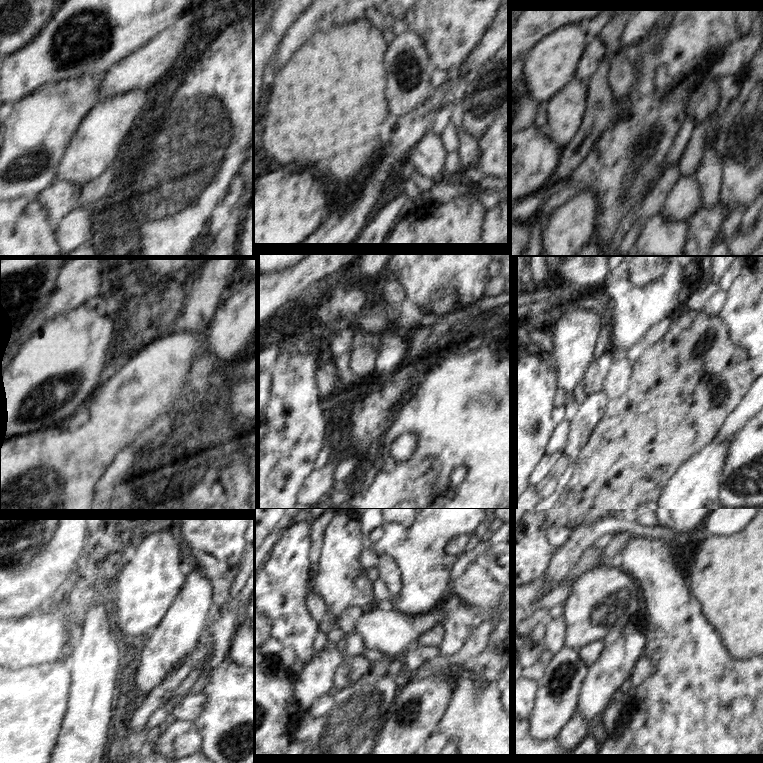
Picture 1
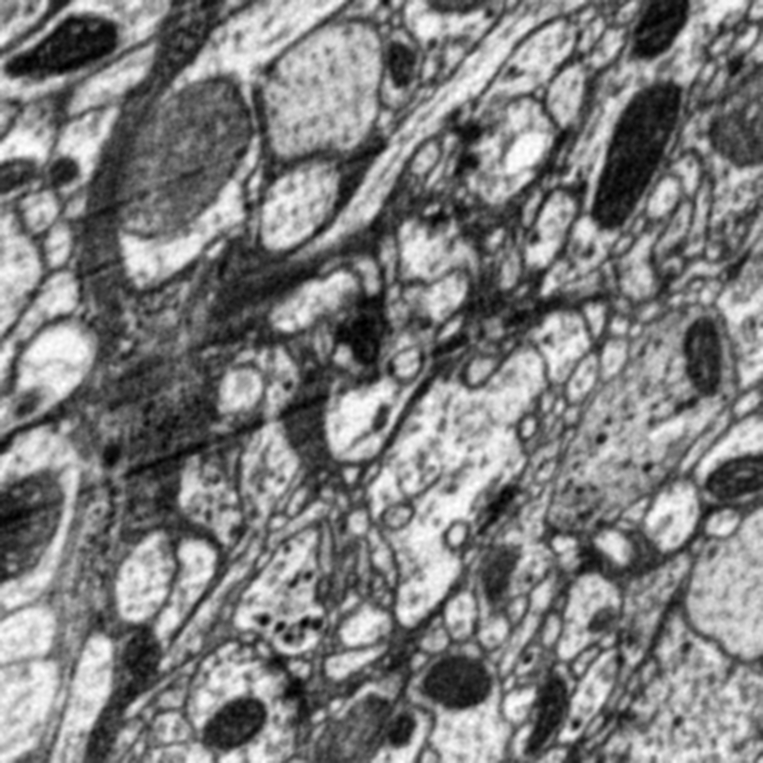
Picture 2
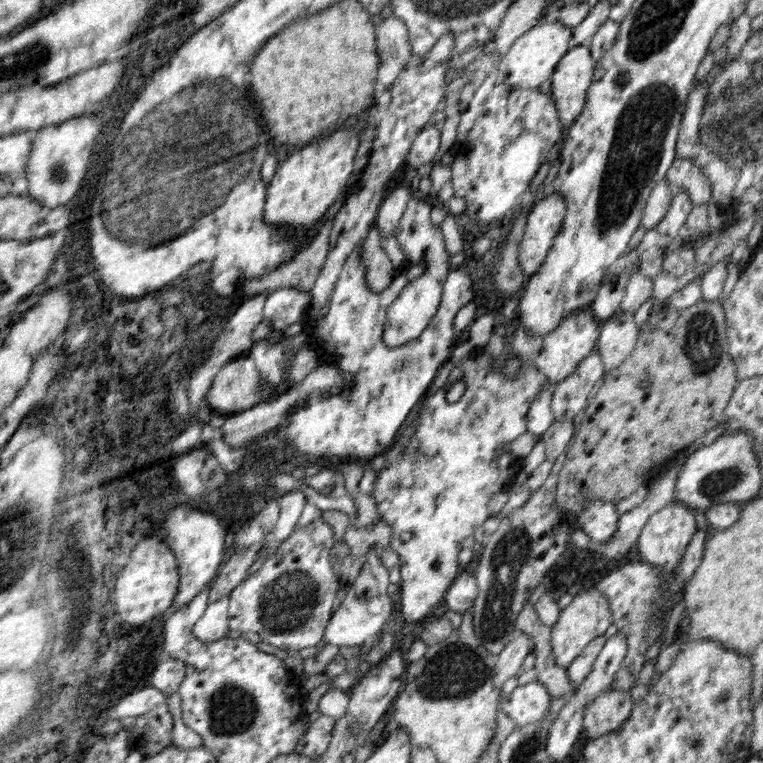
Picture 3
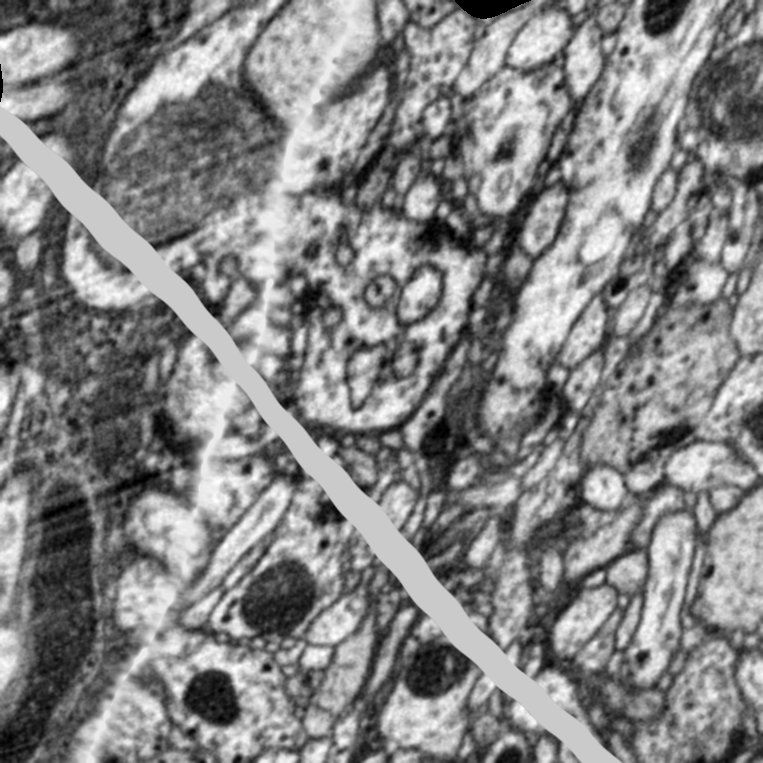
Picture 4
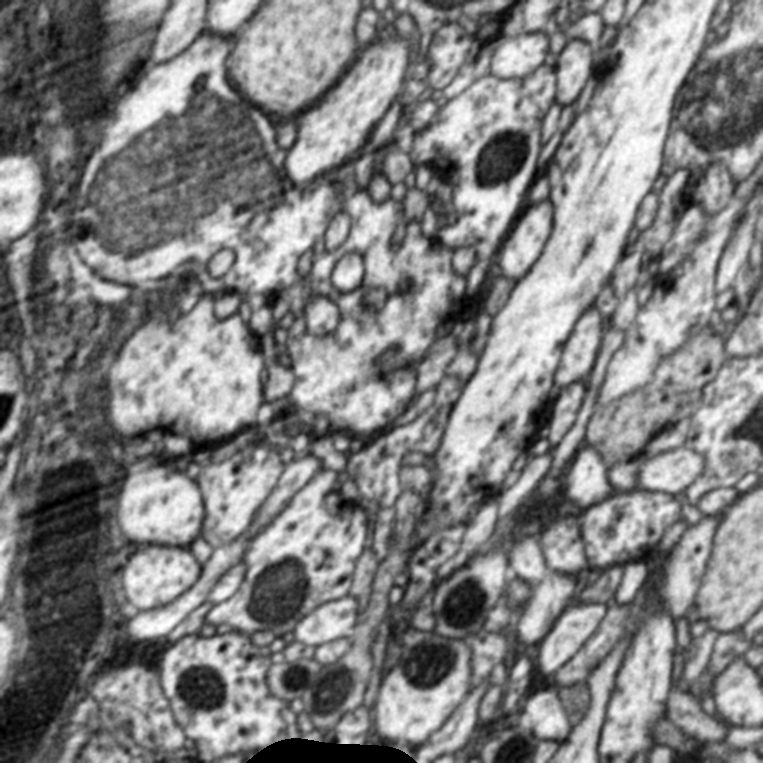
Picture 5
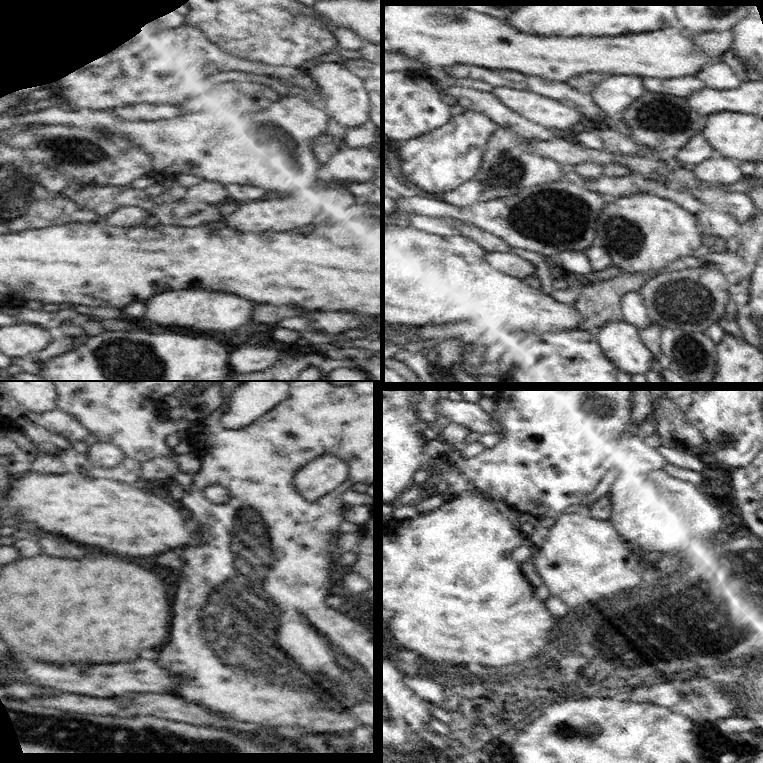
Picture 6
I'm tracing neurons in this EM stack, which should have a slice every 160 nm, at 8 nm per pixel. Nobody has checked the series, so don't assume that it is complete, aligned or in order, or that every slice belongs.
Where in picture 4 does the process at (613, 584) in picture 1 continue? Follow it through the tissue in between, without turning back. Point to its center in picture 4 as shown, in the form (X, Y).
(571, 630)

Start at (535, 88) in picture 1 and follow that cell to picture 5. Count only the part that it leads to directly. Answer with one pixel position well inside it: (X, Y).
(525, 54)

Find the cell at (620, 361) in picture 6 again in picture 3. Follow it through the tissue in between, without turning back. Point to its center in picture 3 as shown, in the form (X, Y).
(365, 610)

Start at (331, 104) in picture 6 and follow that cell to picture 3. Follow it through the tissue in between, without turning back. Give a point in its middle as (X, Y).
(726, 471)

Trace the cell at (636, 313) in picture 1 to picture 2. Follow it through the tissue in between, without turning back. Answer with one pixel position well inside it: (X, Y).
(638, 283)

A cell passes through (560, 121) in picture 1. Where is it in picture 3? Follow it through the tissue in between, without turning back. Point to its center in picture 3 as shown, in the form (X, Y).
(571, 83)

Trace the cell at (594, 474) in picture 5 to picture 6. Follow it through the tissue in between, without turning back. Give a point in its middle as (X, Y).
(355, 163)

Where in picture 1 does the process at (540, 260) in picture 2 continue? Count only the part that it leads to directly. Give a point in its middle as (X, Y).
(571, 227)

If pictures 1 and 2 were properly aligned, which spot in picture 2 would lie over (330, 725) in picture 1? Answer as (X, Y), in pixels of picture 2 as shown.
(329, 735)

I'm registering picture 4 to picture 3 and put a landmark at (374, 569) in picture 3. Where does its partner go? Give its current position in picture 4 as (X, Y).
(367, 572)

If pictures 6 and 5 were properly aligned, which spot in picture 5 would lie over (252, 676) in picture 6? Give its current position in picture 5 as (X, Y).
(158, 145)

